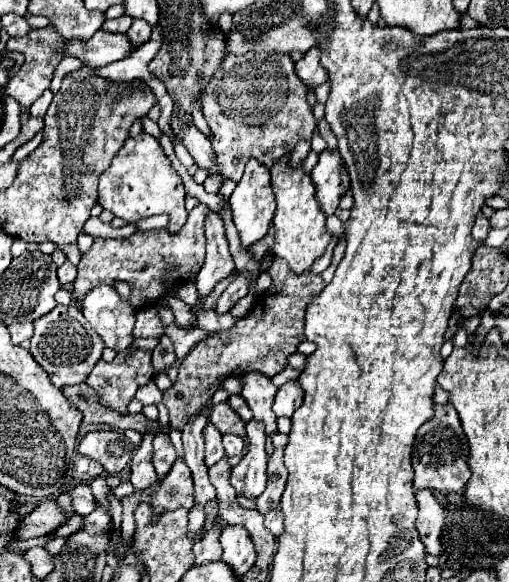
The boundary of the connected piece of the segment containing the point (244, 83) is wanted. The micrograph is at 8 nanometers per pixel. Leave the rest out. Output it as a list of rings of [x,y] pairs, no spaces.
[[[284,53],[264,55],[226,55],[220,69],[208,81],[202,97],[202,113],[210,127],[210,143],[216,155],[220,175],[232,181],[240,181],[250,157],[258,159],[266,169],[272,169],[274,161],[290,153],[300,139],[310,139],[316,129],[316,119],[306,101],[306,87],[294,73],[294,63]]]

